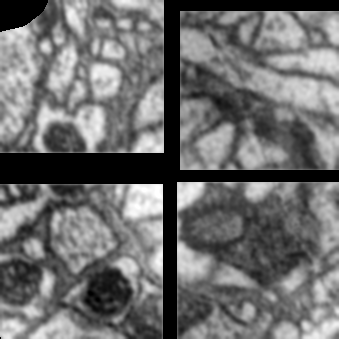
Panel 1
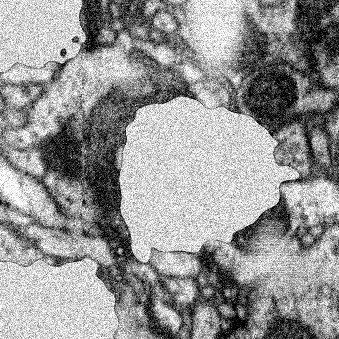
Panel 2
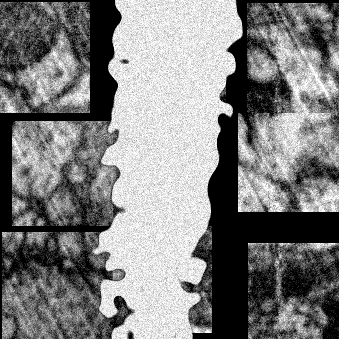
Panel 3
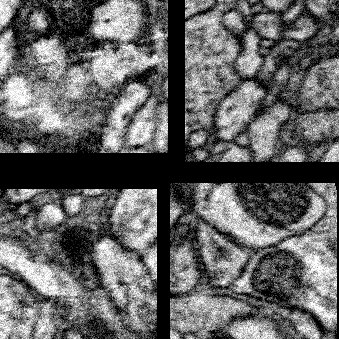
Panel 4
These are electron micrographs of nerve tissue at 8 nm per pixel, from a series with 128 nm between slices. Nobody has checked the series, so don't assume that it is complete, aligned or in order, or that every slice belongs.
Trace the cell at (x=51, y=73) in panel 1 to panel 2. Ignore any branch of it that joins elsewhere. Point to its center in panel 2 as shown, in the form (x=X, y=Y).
(x=206, y=321)

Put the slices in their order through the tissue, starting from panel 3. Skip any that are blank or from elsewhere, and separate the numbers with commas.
3, 4, 1, 2

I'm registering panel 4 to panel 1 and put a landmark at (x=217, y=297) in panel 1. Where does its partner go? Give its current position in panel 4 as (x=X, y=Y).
(x=283, y=314)

